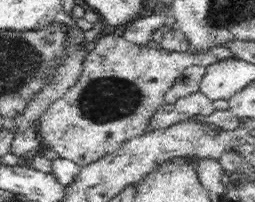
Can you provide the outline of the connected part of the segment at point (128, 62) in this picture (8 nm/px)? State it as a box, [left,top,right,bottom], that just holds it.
[39,35,218,167]

